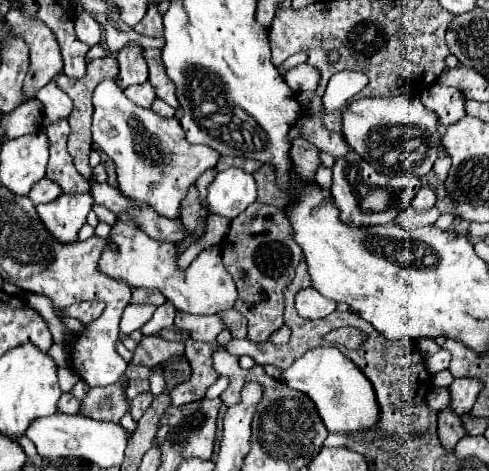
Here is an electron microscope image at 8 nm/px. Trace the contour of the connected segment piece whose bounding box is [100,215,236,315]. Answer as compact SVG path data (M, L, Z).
M128 215L118 217L116 225L112 227L112 233L108 241L118 245L118 251L106 249L100 259L100 269L110 277L124 279L130 287L148 287L158 289L166 295L170 303L178 311L194 313L194 315L216 315L218 311L232 309L236 301L236 285L232 277L226 273L220 257L220 249L206 249L202 251L184 273L176 267L176 247L174 243L164 243L150 239L148 235L138 229Z

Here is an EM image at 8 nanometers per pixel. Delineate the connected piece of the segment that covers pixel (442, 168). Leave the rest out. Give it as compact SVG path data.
M442 157L442 159L438 159L438 161L434 163L434 173L436 173L436 177L438 177L440 183L446 181L448 171L450 171L450 157Z

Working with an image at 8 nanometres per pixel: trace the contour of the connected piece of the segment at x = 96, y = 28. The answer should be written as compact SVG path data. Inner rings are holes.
M83 12L74 18L74 29L77 37L85 42L89 47L100 44L101 29L99 24L93 19L90 14Z

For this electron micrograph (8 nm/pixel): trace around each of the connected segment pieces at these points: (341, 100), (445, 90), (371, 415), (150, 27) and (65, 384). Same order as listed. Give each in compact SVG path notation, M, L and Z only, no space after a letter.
M358 71L336 73L328 81L324 101L322 101L324 103L322 113L332 113L336 109L342 109L348 103L348 99L352 99L364 85L366 85L364 73L358 73Z
M434 83L422 91L420 99L422 99L424 107L438 113L442 125L452 125L466 115L466 111L464 111L466 97L458 89Z
M316 347L282 371L288 387L306 393L318 407L318 413L330 433L354 433L374 427L380 419L380 405L366 375L346 359L336 347Z
M152 3L144 15L144 19L134 27L136 33L148 35L148 37L162 37L162 15L158 11L158 3Z
M70 368L58 369L58 379L63 392L70 392L72 387L81 379L80 376Z

